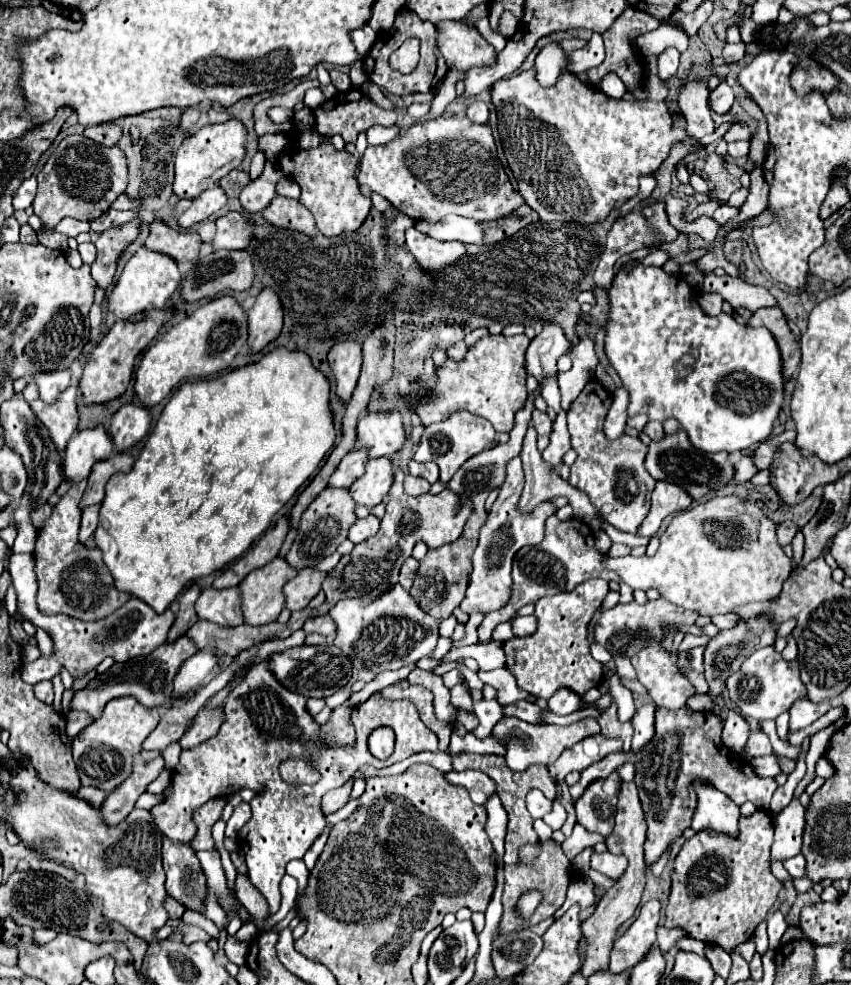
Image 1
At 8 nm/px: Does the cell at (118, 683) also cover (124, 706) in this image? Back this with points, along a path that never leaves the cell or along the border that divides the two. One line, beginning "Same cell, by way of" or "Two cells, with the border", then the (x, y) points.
Two cells, with the border (92, 720), (97, 720), (101, 717), (105, 710), (105, 705), (119, 697), (135, 697), (146, 708), (159, 708)

